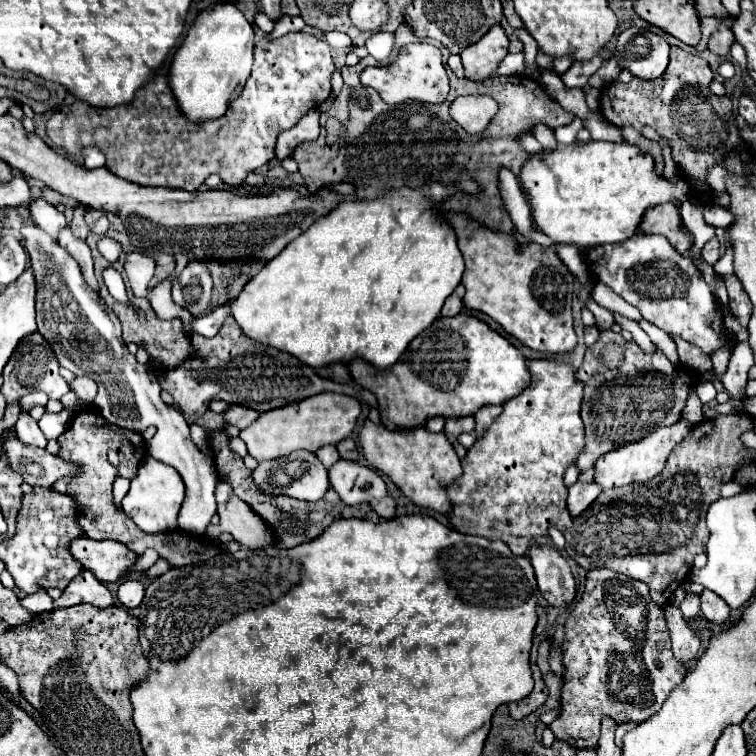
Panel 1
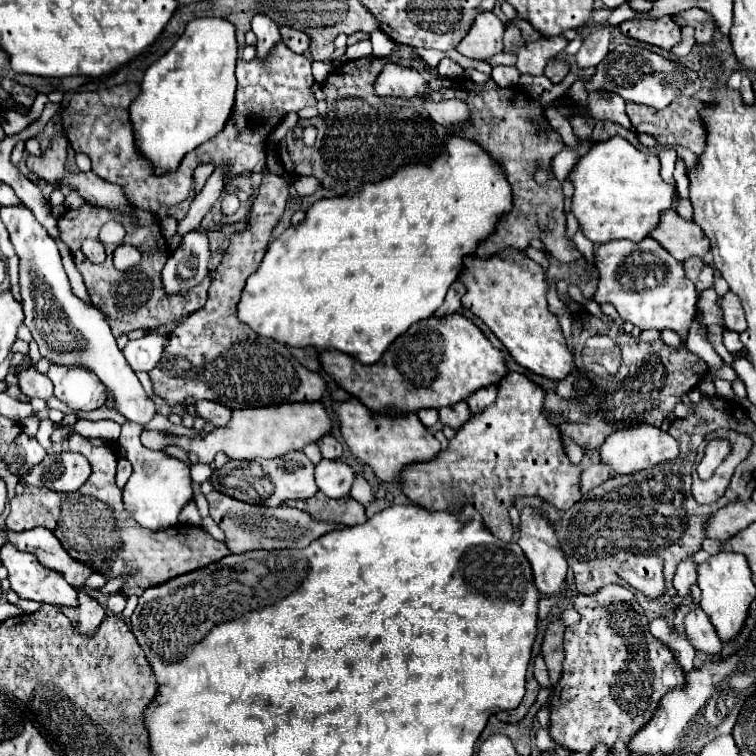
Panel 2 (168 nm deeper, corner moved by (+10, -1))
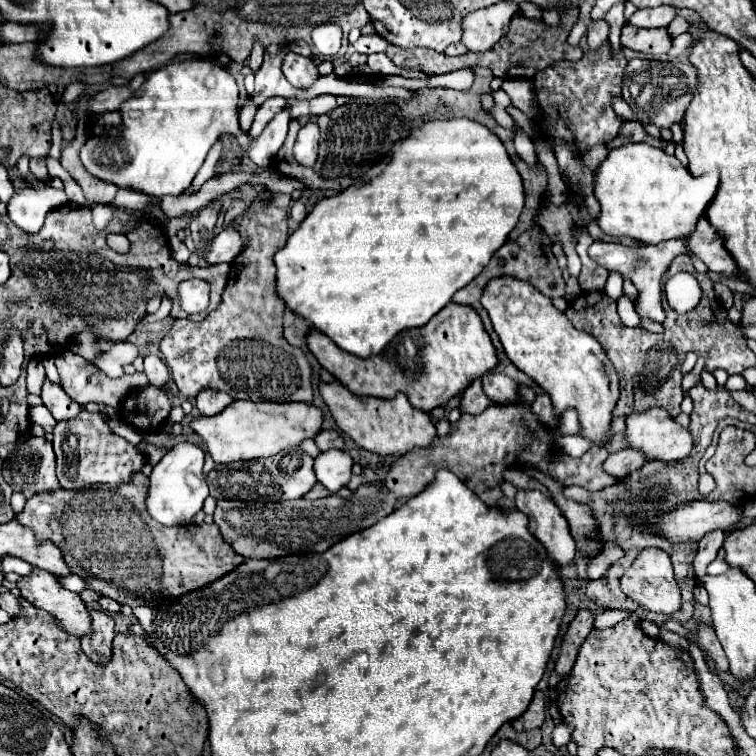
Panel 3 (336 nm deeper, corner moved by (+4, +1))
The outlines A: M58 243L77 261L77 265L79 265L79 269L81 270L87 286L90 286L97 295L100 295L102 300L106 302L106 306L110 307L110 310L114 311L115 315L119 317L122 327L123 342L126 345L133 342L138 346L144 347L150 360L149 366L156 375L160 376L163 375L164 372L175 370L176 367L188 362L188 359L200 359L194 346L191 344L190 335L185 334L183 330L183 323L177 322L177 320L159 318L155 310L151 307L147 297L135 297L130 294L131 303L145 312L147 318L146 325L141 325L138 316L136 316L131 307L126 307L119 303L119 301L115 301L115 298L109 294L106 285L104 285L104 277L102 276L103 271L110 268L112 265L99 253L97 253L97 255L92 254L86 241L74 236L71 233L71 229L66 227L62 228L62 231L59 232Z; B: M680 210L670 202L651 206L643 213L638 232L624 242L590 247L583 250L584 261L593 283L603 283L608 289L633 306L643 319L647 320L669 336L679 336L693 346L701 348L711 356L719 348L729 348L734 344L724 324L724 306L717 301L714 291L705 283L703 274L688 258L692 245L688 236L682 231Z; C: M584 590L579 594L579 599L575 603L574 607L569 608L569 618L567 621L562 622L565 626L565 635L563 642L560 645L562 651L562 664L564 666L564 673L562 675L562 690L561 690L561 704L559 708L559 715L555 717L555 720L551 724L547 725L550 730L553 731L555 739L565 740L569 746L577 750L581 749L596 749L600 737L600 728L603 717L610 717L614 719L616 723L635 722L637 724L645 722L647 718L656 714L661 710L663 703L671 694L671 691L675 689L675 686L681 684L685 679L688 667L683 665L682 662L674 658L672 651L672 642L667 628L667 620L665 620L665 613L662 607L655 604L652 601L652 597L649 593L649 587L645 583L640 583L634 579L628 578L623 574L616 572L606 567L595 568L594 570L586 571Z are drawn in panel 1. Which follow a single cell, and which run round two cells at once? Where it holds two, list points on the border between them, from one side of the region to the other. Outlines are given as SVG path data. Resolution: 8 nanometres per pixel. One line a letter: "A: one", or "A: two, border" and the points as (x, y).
A: two, border (92, 254), (93, 272), (100, 294)
B: two, border (638, 232), (662, 235), (677, 251), (687, 255)
C: one

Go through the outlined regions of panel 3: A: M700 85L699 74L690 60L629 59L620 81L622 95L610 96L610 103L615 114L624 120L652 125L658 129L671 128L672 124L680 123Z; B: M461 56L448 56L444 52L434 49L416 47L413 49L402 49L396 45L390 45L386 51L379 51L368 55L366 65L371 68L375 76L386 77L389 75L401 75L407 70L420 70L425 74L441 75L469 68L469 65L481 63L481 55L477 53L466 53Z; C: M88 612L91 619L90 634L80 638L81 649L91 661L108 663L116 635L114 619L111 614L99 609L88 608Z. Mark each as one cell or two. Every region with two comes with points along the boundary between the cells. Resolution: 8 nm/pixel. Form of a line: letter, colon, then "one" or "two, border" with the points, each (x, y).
A: two, border (622, 95), (622, 98), (640, 122)
B: two, border (386, 51), (385, 53), (395, 65), (406, 68)
C: one

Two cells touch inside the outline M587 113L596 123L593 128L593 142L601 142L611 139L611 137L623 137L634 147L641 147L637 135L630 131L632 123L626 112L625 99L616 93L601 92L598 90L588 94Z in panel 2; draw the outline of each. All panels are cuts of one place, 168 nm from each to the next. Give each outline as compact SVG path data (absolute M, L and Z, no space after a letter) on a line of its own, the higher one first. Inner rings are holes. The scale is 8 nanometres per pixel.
M595 90L589 92L587 101L587 113L595 121L613 121L623 125L626 129L631 129L632 123L626 112L627 102L616 93L606 91L599 93Z
M597 120L590 138L592 138L593 142L601 142L615 136L623 137L623 139L629 141L629 143L635 145L634 147L641 147L642 145L639 142L639 139L637 139L638 137L635 133L631 132L629 129L626 129L619 123L608 120Z

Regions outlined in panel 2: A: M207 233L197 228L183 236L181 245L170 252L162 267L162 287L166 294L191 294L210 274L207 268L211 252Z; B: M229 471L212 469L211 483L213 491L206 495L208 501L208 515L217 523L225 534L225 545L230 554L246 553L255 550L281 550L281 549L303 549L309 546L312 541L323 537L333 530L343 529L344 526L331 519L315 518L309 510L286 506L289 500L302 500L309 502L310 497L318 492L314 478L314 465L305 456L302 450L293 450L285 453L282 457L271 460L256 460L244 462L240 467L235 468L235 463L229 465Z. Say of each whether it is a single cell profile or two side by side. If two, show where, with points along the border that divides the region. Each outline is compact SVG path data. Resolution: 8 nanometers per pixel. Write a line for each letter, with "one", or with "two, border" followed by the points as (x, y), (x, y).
A: one
B: two, border (213, 490), (253, 504), (267, 506), (285, 504)

